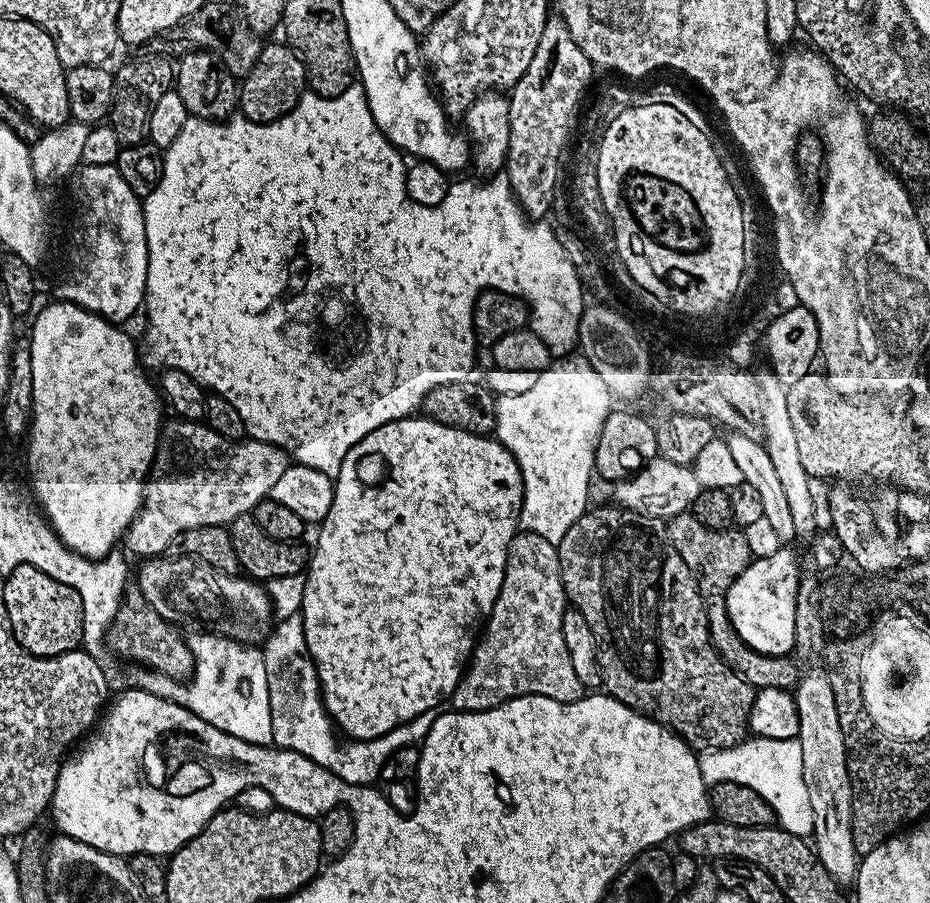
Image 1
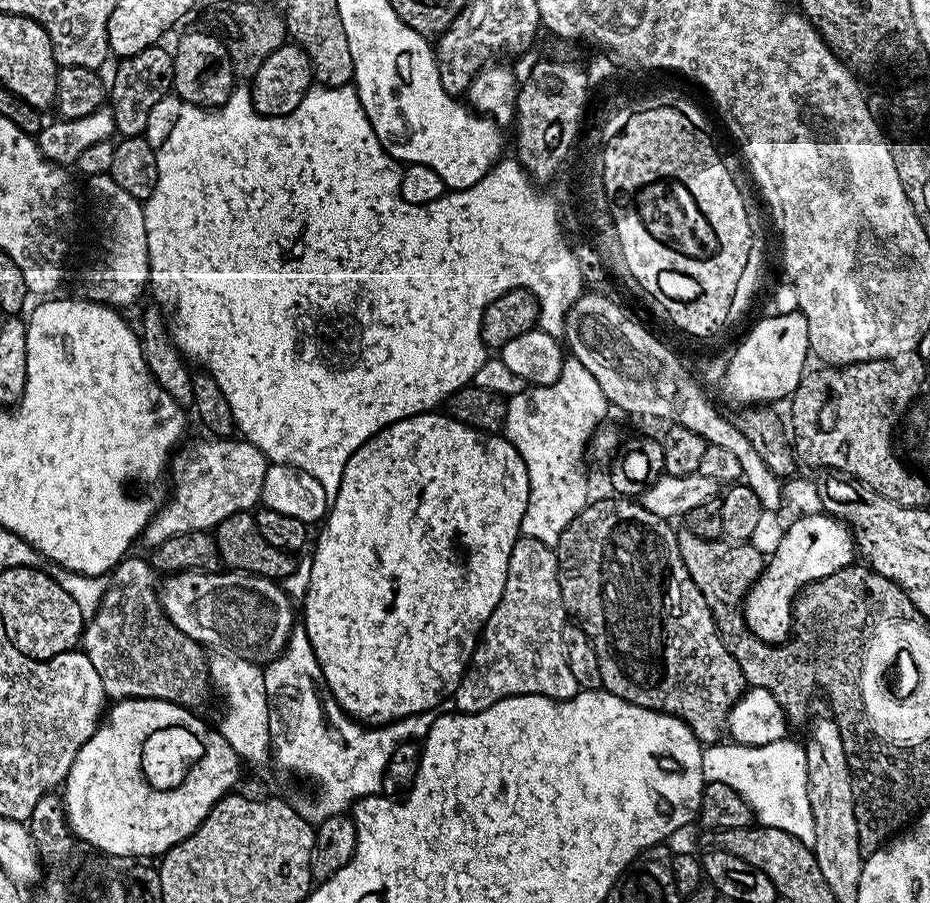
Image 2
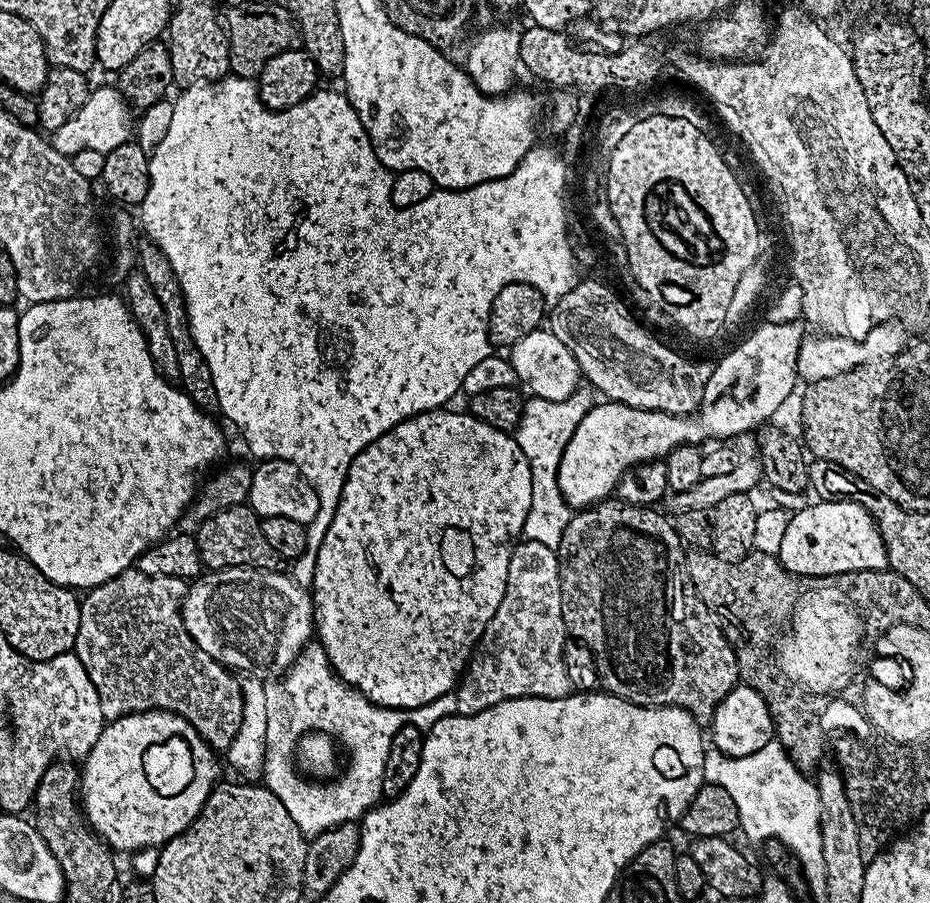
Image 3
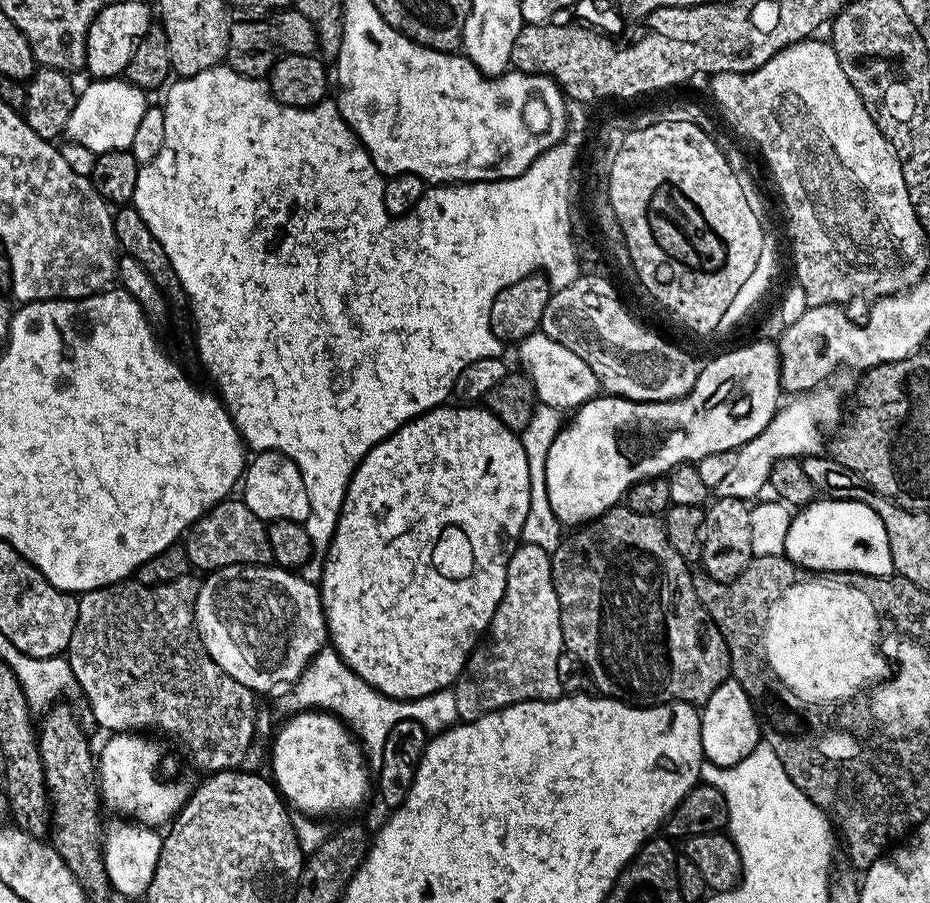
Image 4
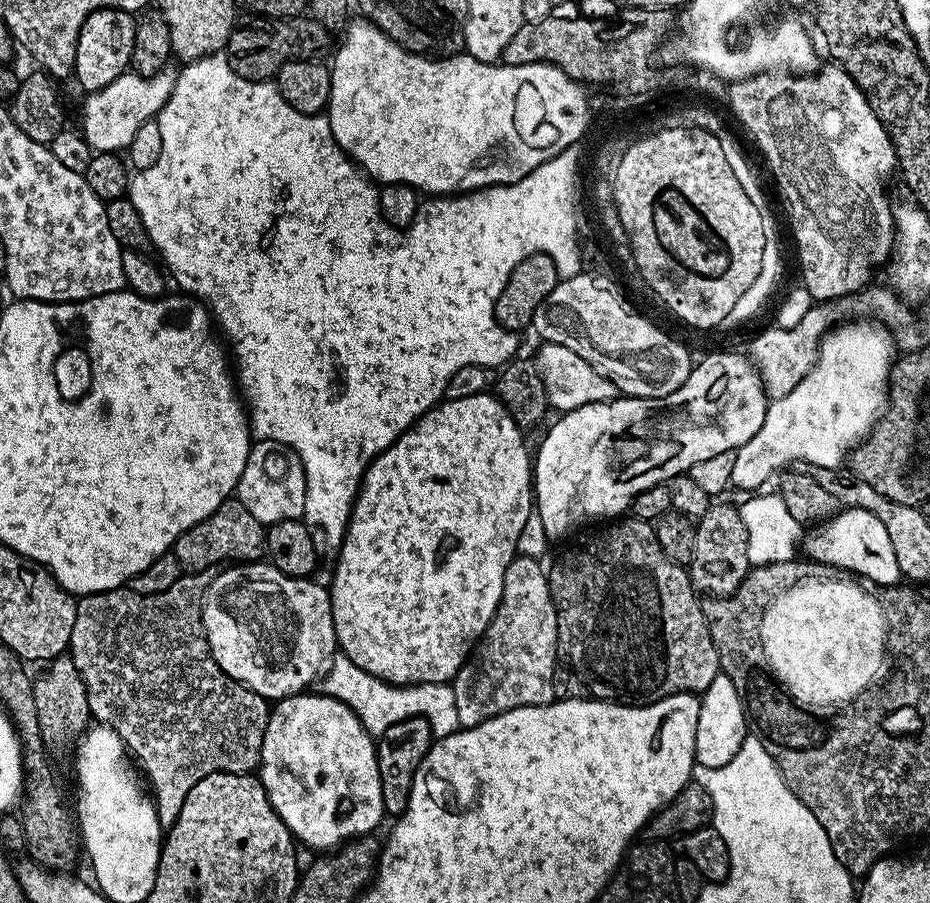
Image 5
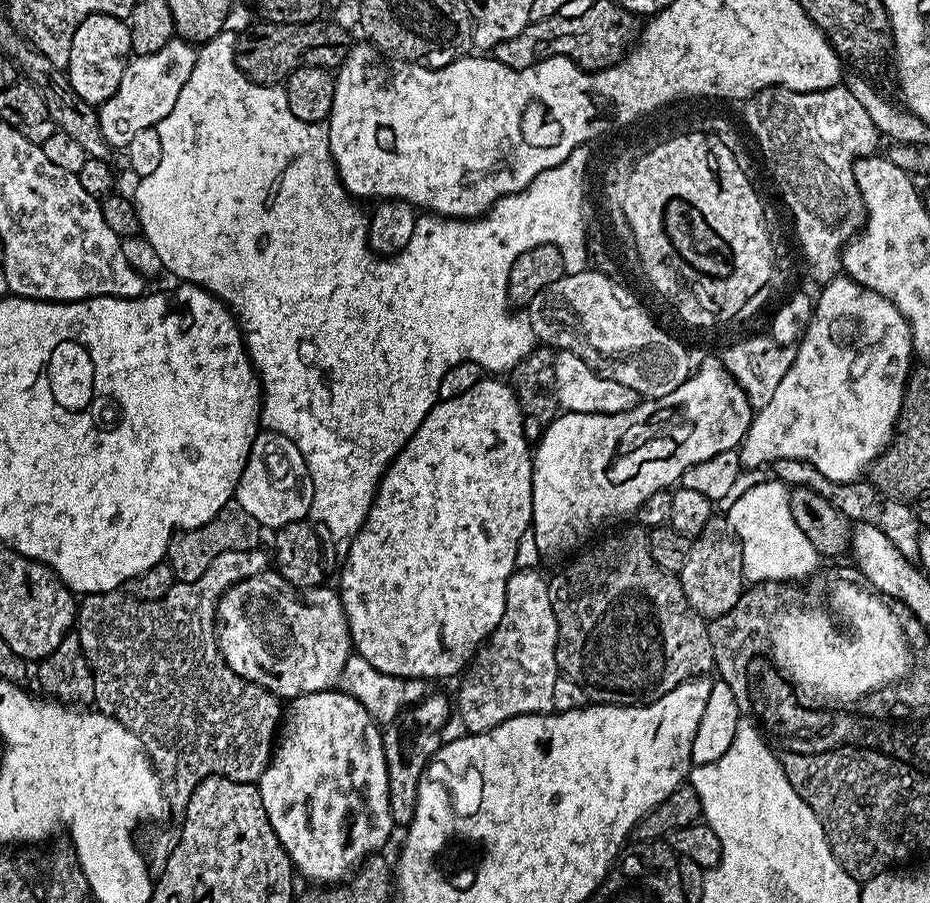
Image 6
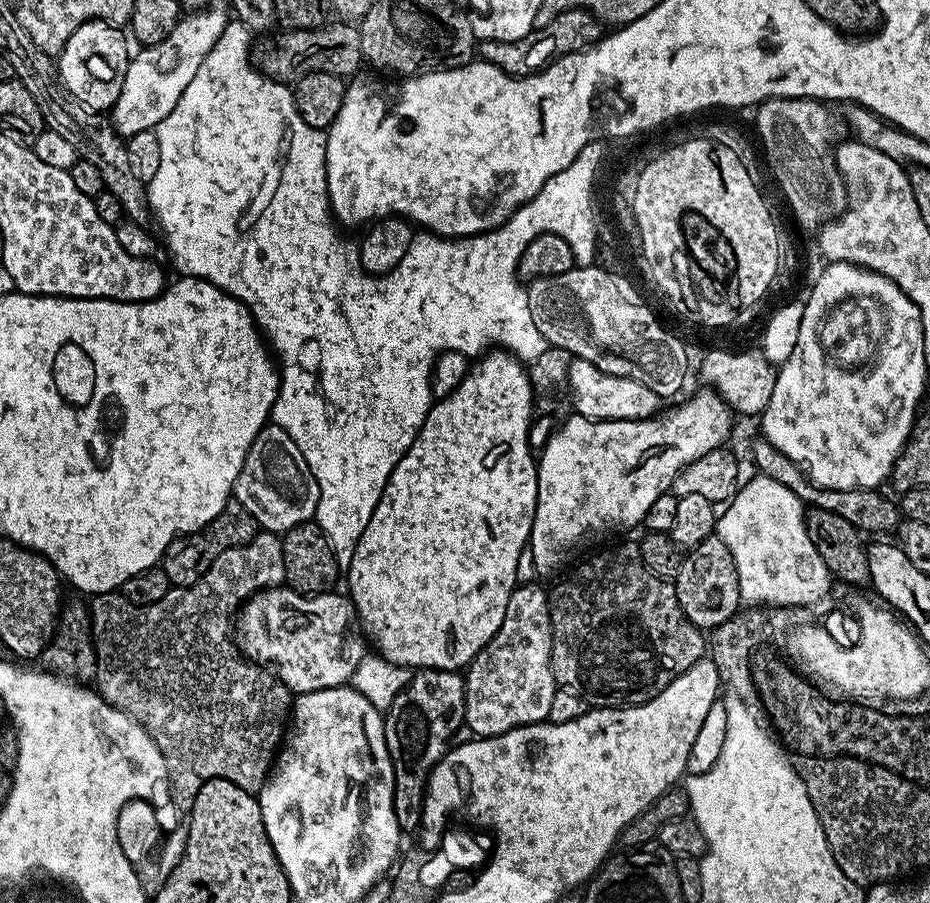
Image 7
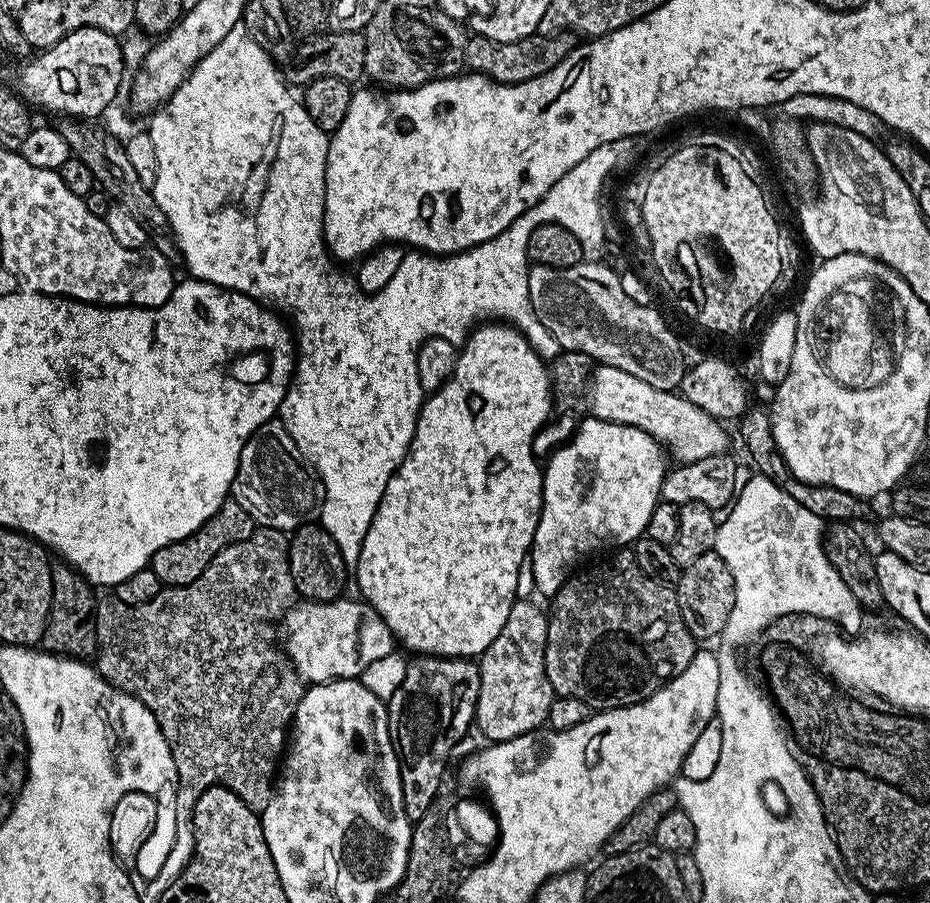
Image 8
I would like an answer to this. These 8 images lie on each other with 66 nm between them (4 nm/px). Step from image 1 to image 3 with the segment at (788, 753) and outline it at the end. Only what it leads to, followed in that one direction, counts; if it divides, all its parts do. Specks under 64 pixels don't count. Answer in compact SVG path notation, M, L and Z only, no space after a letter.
M777 742L762 746L762 750L742 758L723 756L721 752L715 750L704 753L704 779L709 784L722 786L722 790L726 790L730 798L734 798L734 806L740 815L739 831L741 833L744 831L748 836L761 836L764 842L775 838L791 855L793 852L800 859L806 875L820 878L824 875L824 868L822 832L819 829L819 790L817 785L807 778L809 777L796 767L783 745Z

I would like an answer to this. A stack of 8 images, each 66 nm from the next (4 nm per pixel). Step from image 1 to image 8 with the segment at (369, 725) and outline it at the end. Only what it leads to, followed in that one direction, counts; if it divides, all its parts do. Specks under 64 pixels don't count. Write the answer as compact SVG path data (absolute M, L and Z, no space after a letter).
M484 322L473 328L459 349L456 365L448 381L425 399L416 419L412 444L400 469L390 478L378 510L372 513L370 530L366 530L366 538L362 538L362 550L354 565L354 584L356 580L363 603L371 606L384 619L393 637L399 643L401 640L412 654L424 658L478 658L488 649L490 642L498 638L502 626L506 626L506 618L510 618L510 606L517 599L515 586L518 583L519 566L531 553L534 530L538 526L544 497L542 464L536 461L532 453L532 439L536 431L547 422L551 412L554 412L554 401L549 365L545 357L538 355L530 346L519 328L508 322Z

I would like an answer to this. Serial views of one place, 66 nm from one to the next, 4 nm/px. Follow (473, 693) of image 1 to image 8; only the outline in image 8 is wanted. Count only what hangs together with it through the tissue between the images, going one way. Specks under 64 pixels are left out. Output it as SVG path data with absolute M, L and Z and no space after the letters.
M516 599L510 606L510 618L498 638L490 642L481 656L480 685L474 728L485 741L518 738L527 732L543 729L548 723L554 693L546 678L546 634L548 618L531 599Z

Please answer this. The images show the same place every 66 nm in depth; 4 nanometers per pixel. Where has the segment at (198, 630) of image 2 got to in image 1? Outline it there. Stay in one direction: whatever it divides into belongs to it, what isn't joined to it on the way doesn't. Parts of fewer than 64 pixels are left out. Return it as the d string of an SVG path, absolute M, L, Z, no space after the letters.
M161 554L147 557L139 563L141 566L138 570L136 588L148 600L150 607L162 619L176 622L180 612L168 601L168 592L181 588L196 603L197 610L213 624L211 627L219 635L229 636L239 644L263 645L274 627L272 600L268 597L267 587L240 574L220 572L217 568L211 568L209 564L201 564L193 560L192 557L182 554L177 556L178 558L170 558L171 556Z

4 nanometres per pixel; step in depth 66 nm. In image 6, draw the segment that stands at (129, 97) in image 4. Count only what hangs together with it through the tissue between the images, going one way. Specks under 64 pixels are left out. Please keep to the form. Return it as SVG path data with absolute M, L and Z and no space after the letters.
M173 38L154 54L145 56L133 55L122 74L122 82L118 82L118 90L106 103L99 105L102 138L113 148L127 149L128 143L141 130L154 128L174 110L174 102L178 102L178 94L182 94L182 86L190 78L196 61L197 45L179 38Z

